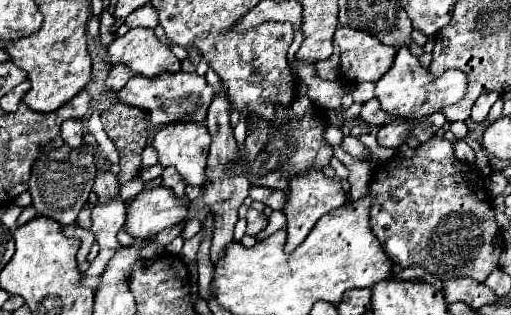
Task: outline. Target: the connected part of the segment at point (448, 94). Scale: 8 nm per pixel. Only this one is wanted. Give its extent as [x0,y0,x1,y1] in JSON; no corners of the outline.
[374,47,466,119]

